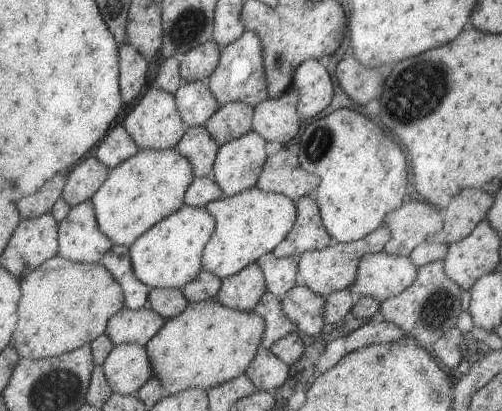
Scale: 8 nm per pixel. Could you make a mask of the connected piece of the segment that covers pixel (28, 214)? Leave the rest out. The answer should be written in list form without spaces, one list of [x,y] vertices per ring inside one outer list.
[[[54,174],[44,181],[44,185],[34,193],[16,203],[21,219],[37,218],[39,215],[48,213],[54,202],[61,197],[65,175]]]

